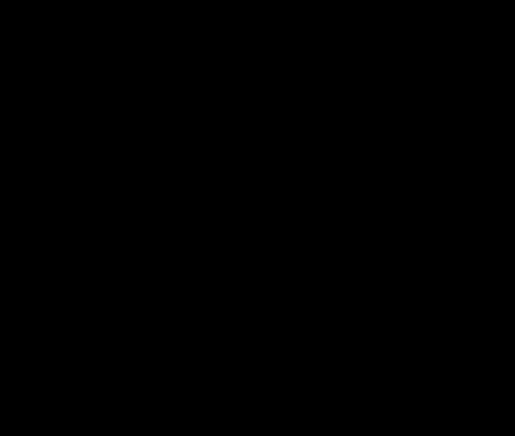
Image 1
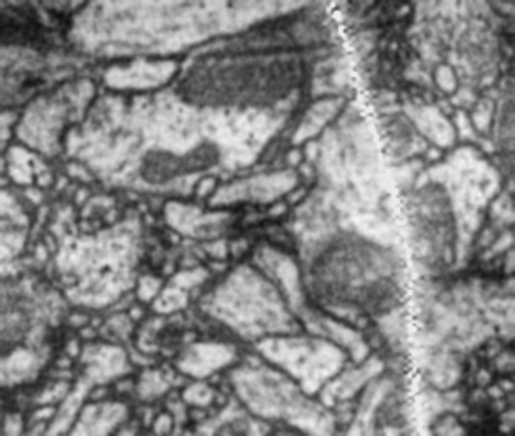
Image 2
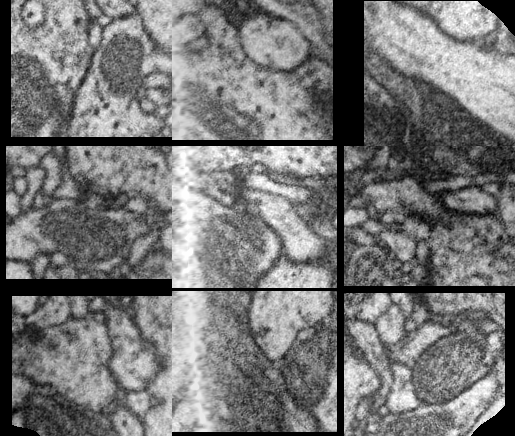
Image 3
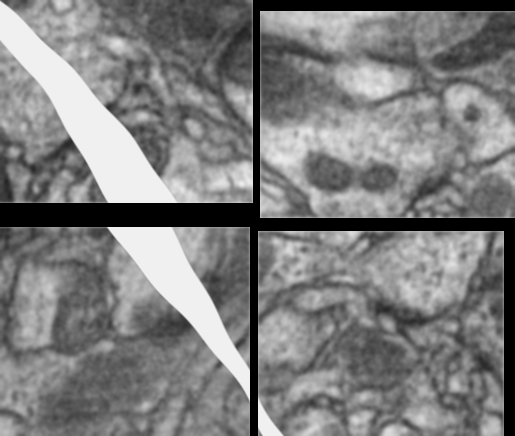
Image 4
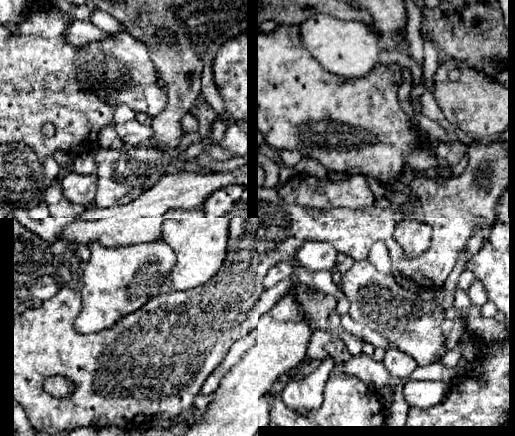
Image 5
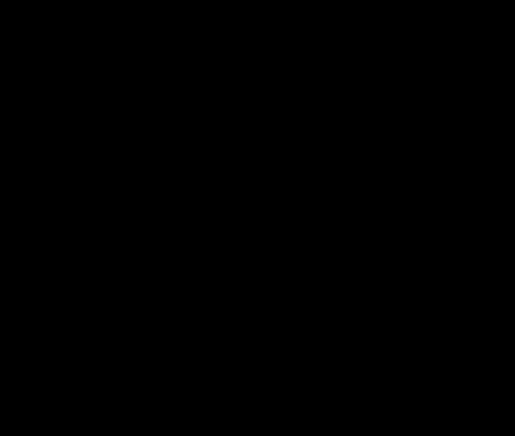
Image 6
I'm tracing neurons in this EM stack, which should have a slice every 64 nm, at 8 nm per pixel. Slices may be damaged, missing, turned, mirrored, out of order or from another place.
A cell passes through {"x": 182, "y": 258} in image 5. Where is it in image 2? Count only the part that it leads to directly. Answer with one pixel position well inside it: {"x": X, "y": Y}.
{"x": 351, "y": 257}

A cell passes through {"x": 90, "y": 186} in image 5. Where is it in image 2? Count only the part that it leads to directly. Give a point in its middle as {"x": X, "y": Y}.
{"x": 430, "y": 120}

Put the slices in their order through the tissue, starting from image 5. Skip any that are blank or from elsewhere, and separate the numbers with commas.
5, 3, 4, 2

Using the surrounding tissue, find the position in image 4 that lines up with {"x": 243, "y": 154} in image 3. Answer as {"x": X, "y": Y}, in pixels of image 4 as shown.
{"x": 306, "y": 186}

